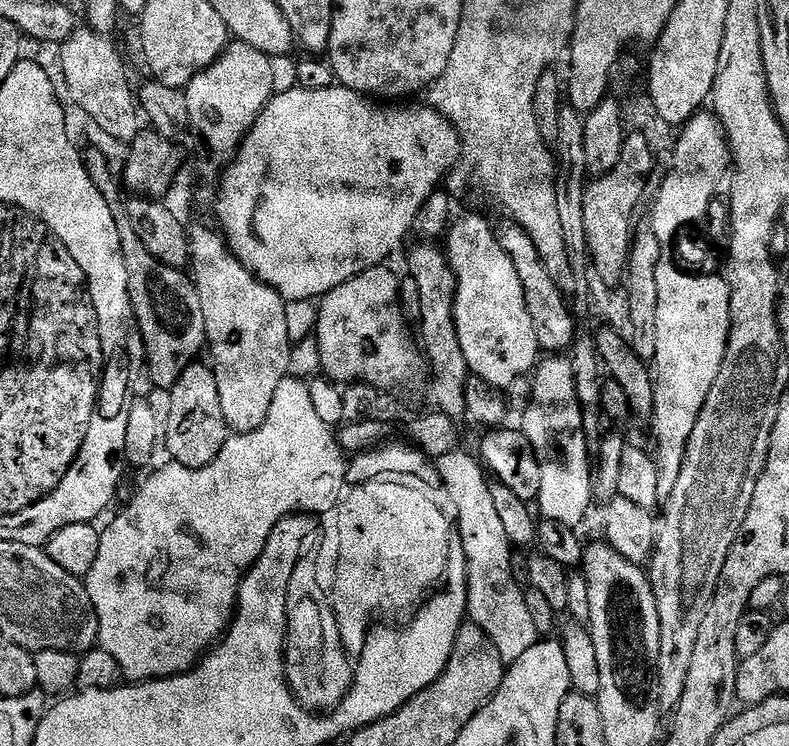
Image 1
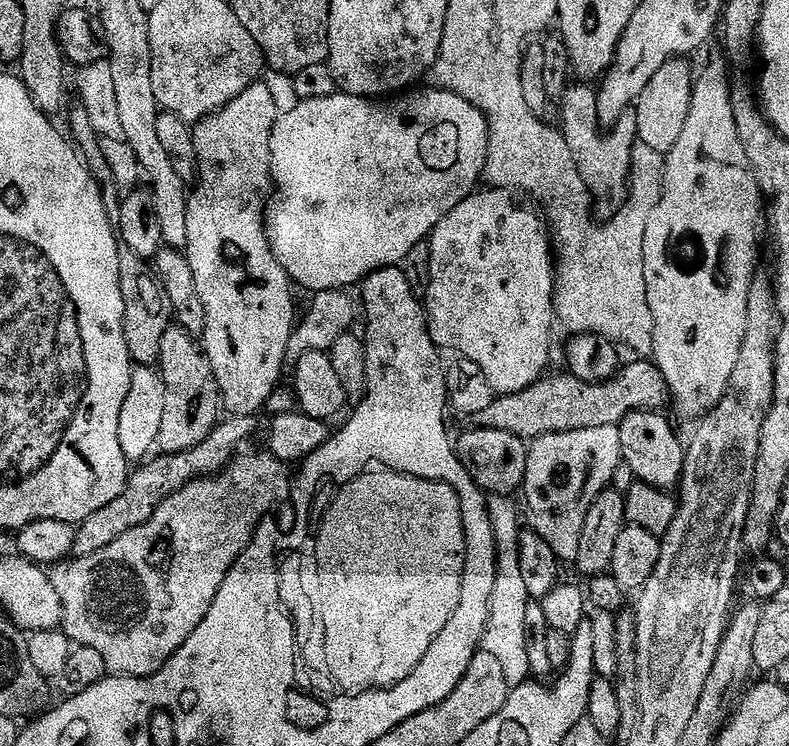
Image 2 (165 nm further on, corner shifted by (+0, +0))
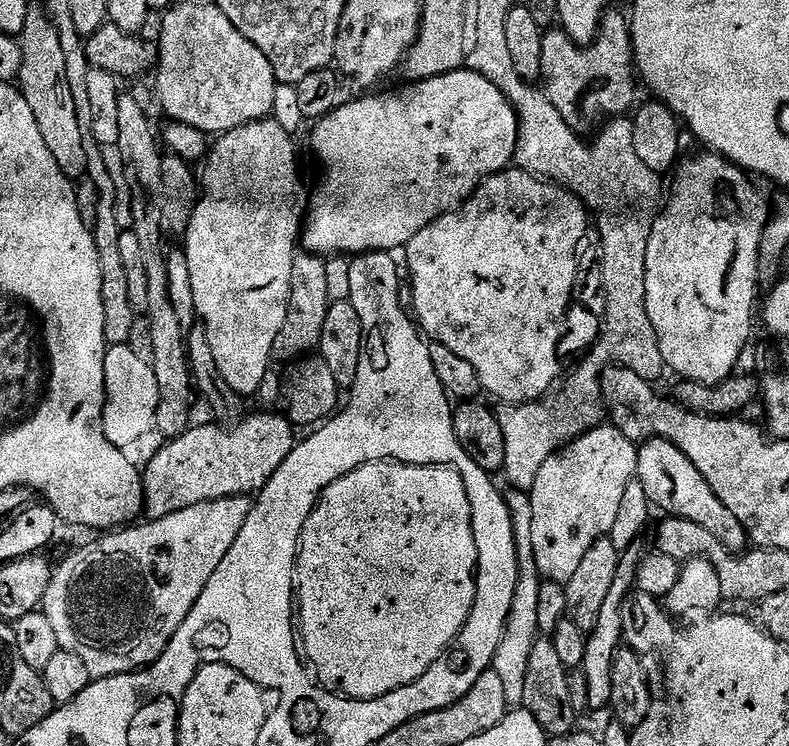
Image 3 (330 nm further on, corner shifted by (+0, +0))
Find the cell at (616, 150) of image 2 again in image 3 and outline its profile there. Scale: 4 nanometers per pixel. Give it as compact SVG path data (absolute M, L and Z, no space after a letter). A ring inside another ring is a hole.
M616 11L604 13L596 39L587 46L576 44L559 26L545 31L542 38L542 90L550 98L550 102L554 102L554 110L558 110L558 114L566 118L568 125L581 134L588 134L592 127L595 129L603 125L609 118L620 118L631 113L637 103L638 73L632 55L630 20L625 13L623 16Z

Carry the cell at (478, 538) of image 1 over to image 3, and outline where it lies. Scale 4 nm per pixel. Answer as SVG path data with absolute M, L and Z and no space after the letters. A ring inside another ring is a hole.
M509 487L506 499L510 506L510 518L514 522L514 542L518 546L518 586L514 590L514 606L510 606L510 618L506 622L502 642L498 642L498 654L494 654L492 659L491 671L496 672L498 678L502 678L502 682L506 685L509 705L520 706L525 693L530 654L533 652L536 640L542 636L538 630L538 590L542 577L534 562L534 541L530 535L534 527L532 497L520 488Z

